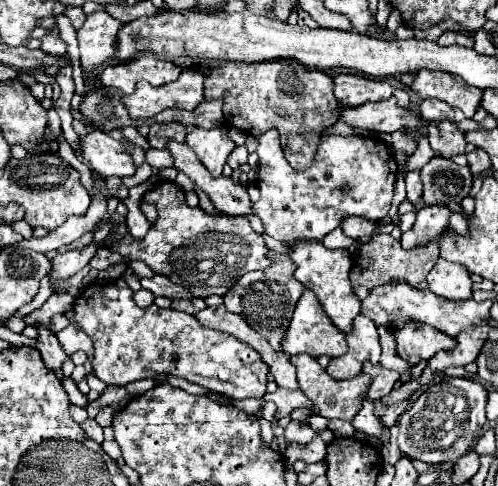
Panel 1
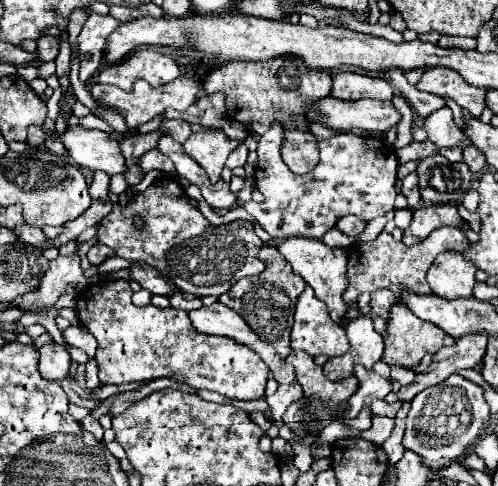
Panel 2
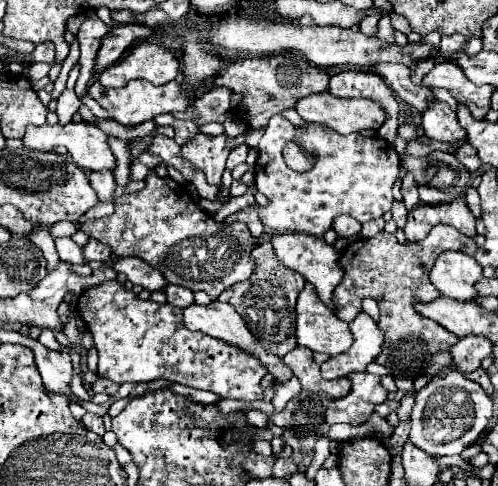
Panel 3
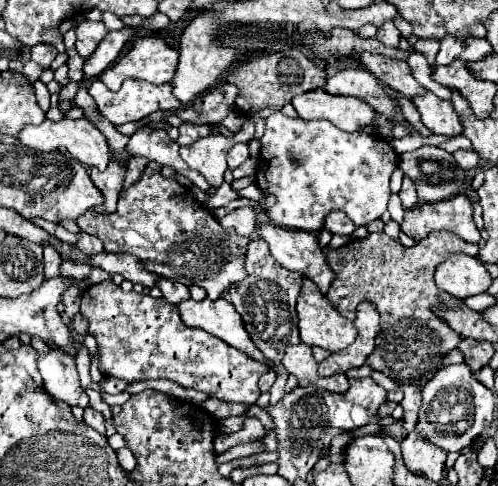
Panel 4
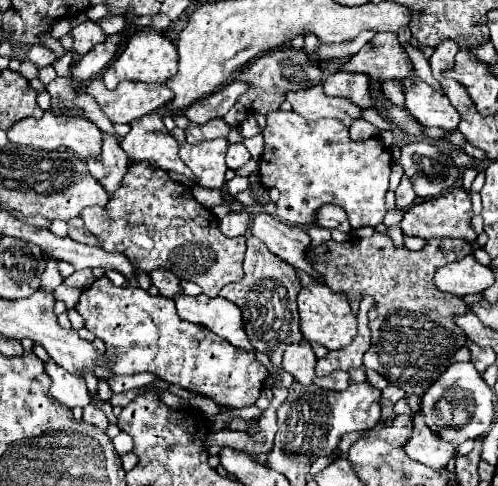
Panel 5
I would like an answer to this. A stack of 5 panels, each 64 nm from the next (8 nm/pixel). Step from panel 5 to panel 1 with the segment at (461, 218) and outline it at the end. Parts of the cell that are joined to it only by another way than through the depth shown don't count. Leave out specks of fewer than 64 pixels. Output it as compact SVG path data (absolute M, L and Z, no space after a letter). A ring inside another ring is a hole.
M424 206L416 214L414 226L402 234L400 242L404 248L416 248L432 242L450 226L452 210L448 206Z

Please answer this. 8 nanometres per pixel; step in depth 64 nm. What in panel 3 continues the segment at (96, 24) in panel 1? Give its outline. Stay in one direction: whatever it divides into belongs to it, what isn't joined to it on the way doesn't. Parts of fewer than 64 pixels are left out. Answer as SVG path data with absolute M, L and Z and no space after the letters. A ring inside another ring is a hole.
M86 18L76 34L78 42L80 42L80 64L82 64L82 70L80 70L80 78L76 82L76 94L78 98L84 98L86 96L86 90L88 90L88 80L92 78L92 66L94 66L94 58L96 58L96 52L100 48L100 40L110 32L110 28L98 18Z

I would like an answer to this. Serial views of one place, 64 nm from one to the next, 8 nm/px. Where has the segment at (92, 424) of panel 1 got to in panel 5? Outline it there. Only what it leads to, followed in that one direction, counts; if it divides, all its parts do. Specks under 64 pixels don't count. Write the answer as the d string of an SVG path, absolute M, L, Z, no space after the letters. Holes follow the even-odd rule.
M88 404L88 406L84 408L84 420L86 420L88 424L94 424L94 426L102 428L102 430L108 428L108 418L106 418L106 414L104 414L100 408L92 406L92 404Z

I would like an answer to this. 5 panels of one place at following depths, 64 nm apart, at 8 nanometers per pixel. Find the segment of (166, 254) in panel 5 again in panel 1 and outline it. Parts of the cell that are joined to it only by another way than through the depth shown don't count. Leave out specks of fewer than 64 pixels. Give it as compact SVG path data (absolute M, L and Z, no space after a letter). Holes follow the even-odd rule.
M162 180L154 184L144 196L144 202L154 204L158 210L156 222L150 226L148 234L142 240L136 240L126 224L126 216L114 212L108 222L112 224L110 236L120 236L118 242L108 242L112 252L118 252L128 260L146 262L156 274L168 276L172 282L188 288L196 298L206 298L210 294L224 296L240 276L252 270L268 268L266 244L260 234L256 234L250 222L244 216L210 216L202 208L190 208L184 200L184 190L174 182Z

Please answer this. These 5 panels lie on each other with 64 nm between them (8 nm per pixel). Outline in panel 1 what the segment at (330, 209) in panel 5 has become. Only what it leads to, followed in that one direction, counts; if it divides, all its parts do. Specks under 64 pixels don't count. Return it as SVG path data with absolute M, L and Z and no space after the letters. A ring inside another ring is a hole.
M348 216L340 224L340 228L355 240L375 233L391 234L394 227L395 225L392 222L377 226L375 222L357 216Z

